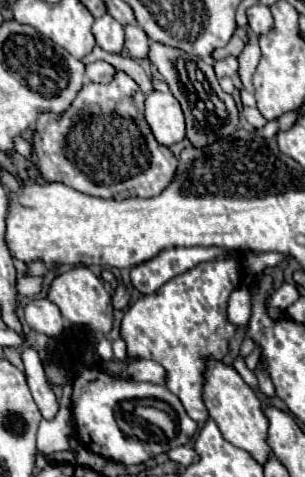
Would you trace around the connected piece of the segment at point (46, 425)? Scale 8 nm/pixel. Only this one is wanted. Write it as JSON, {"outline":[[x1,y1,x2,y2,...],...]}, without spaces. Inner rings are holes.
{"outline":[[71,383,63,387,63,399,59,415,51,421,43,419,37,431,37,451,41,455,51,455,57,451,69,451,69,435,67,435,67,421,69,421,69,397,71,397]]}

